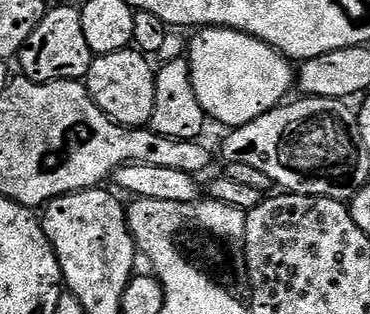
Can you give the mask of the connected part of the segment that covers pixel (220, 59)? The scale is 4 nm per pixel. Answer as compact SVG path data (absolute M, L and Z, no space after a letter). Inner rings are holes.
M204 28L192 36L185 59L191 67L197 102L212 121L224 124L224 129L245 126L288 99L287 91L293 88L292 65L265 42L231 28Z

